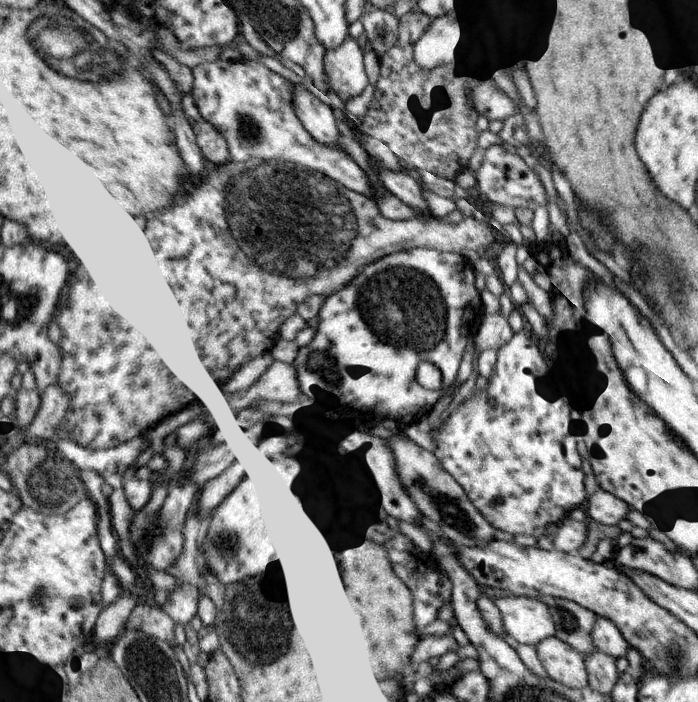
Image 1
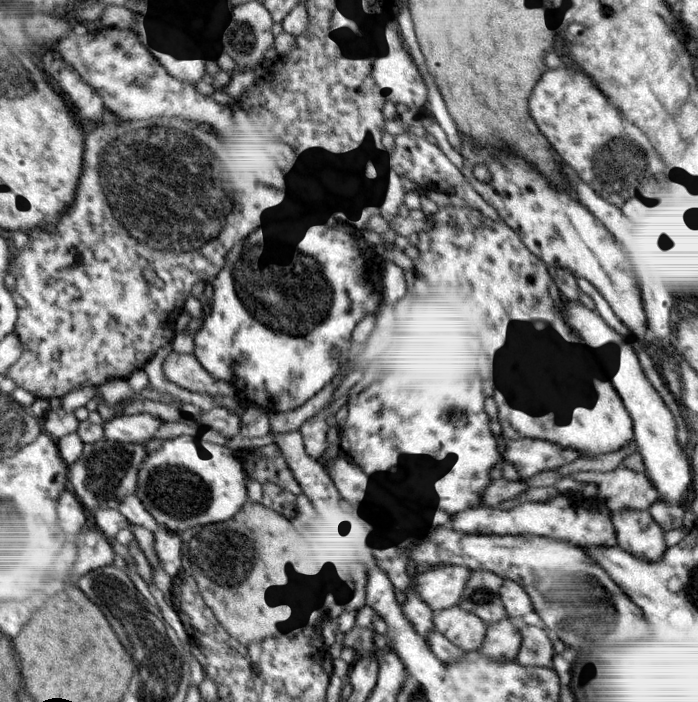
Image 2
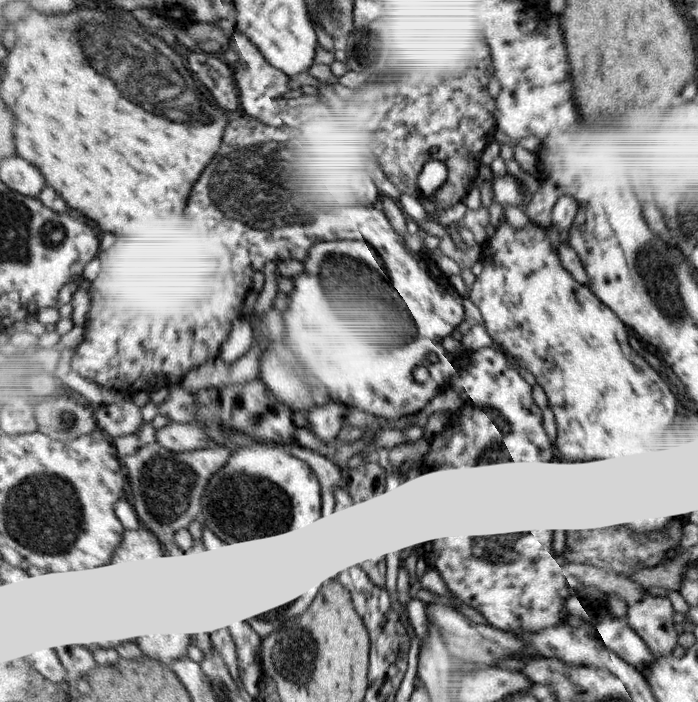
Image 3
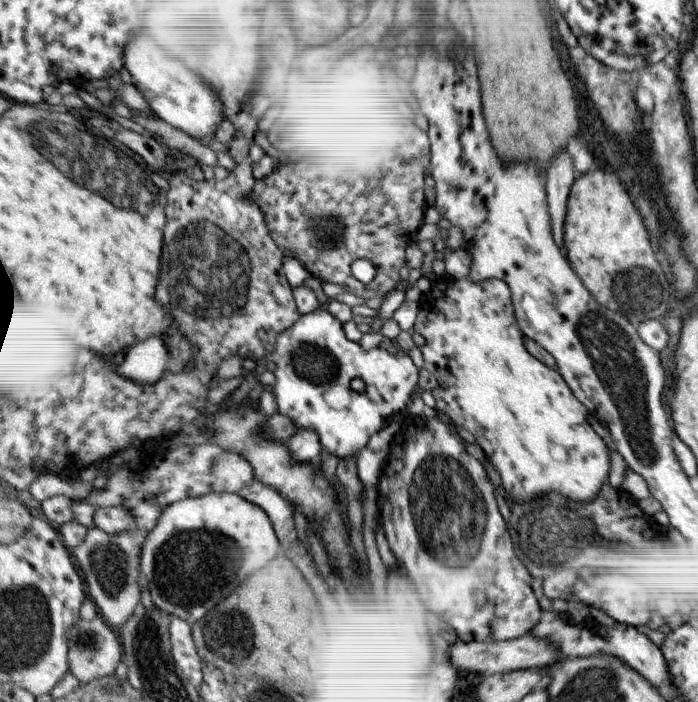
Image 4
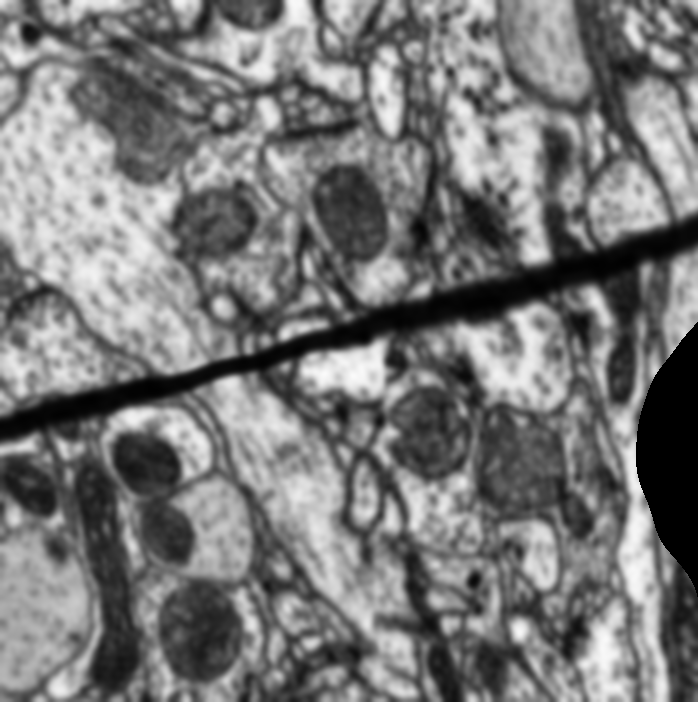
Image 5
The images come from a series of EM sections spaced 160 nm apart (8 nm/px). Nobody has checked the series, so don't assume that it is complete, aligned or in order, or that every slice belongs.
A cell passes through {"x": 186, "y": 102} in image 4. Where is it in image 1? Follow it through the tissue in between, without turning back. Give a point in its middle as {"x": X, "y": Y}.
{"x": 320, "y": 120}

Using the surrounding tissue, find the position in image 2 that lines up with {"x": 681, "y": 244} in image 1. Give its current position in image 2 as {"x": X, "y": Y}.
{"x": 592, "y": 220}

